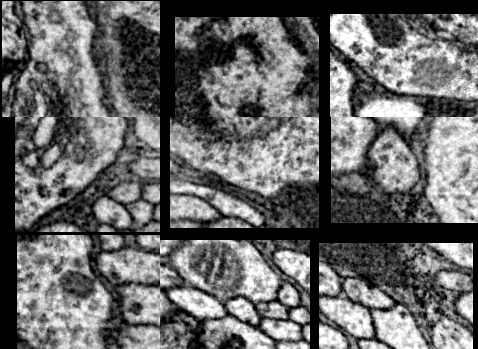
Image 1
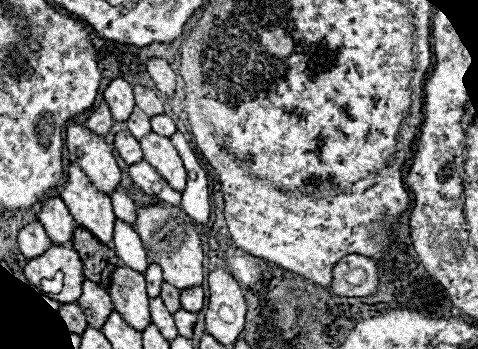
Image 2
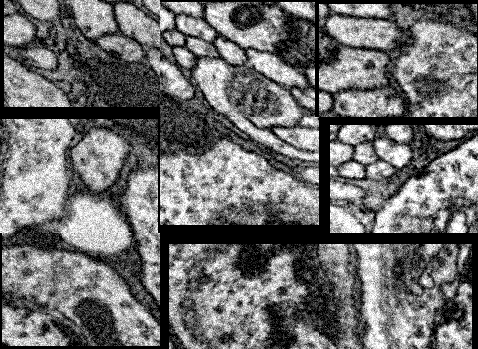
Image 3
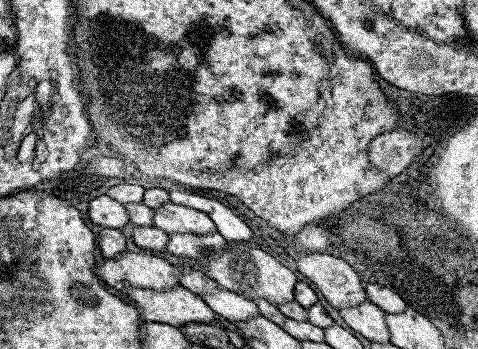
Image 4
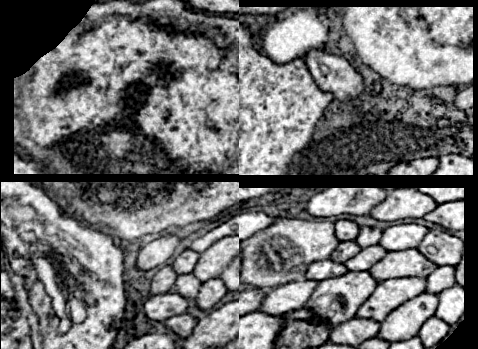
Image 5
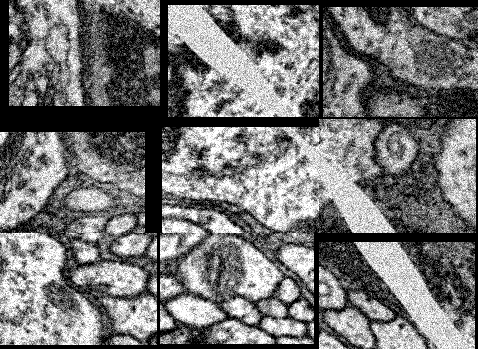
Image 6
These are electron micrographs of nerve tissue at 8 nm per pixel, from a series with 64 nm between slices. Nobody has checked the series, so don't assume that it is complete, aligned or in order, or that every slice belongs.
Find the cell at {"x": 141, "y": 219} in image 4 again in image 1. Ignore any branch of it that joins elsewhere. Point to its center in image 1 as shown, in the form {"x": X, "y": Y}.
{"x": 143, "y": 212}

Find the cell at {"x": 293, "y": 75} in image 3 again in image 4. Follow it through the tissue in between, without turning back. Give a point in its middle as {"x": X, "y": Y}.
{"x": 229, "y": 305}

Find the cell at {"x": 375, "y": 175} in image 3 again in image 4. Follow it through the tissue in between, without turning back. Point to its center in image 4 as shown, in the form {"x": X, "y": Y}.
{"x": 128, "y": 194}

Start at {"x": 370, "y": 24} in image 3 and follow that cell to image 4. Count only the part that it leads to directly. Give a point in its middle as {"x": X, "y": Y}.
{"x": 163, "y": 339}

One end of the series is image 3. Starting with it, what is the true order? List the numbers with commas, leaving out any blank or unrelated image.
3, 1, 5, 6, 2, 4

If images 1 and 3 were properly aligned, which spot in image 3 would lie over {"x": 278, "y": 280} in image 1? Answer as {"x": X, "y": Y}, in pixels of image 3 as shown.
{"x": 190, "y": 71}

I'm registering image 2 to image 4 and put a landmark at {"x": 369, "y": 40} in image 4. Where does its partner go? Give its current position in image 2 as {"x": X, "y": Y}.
{"x": 430, "y": 187}

